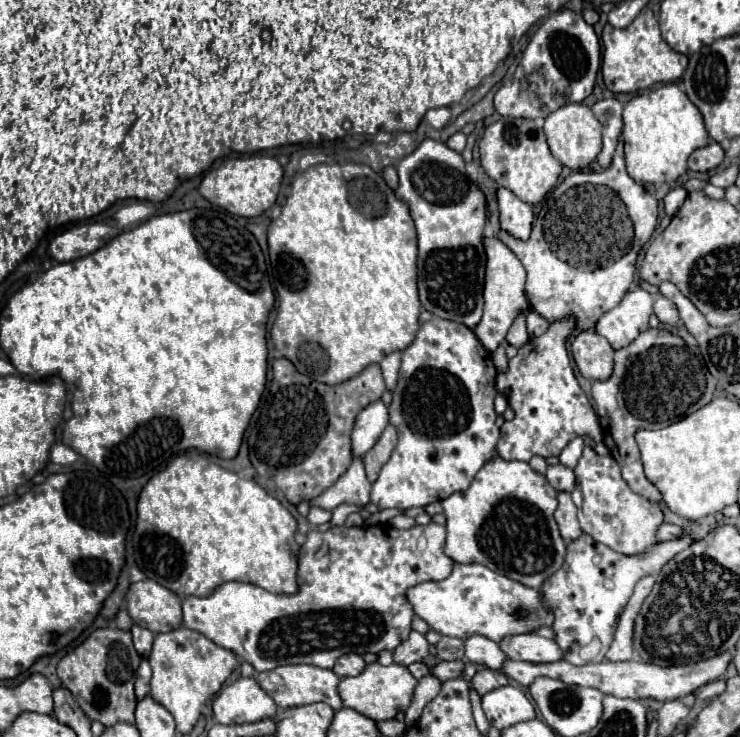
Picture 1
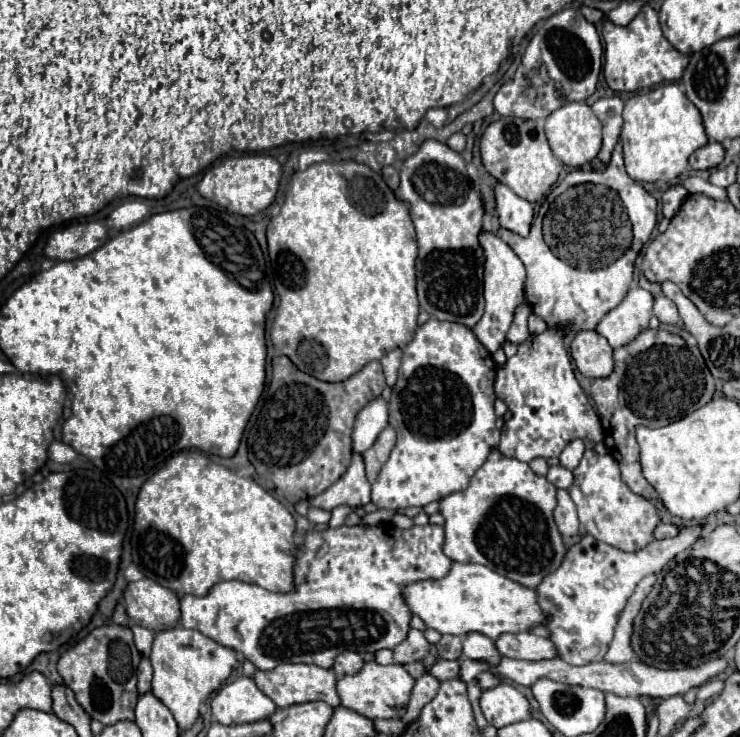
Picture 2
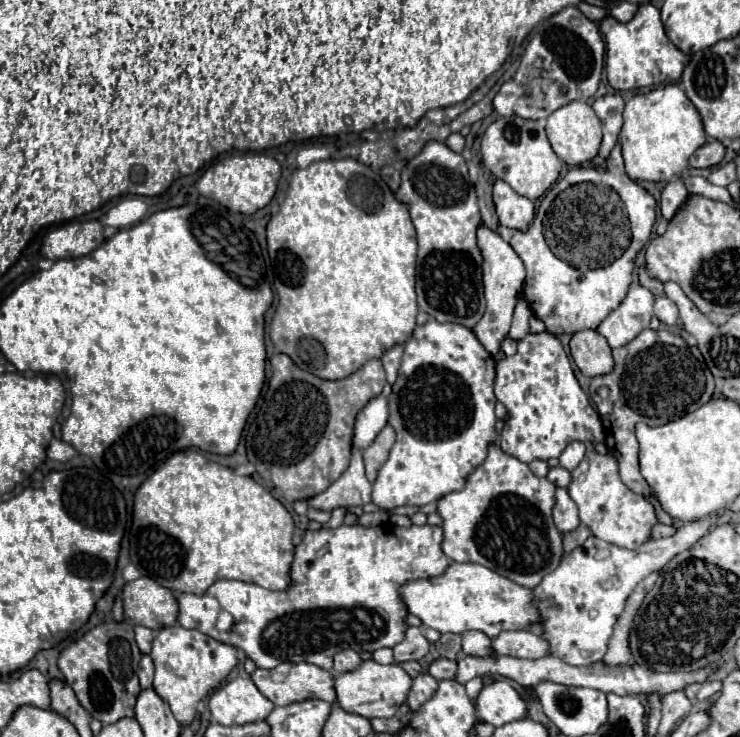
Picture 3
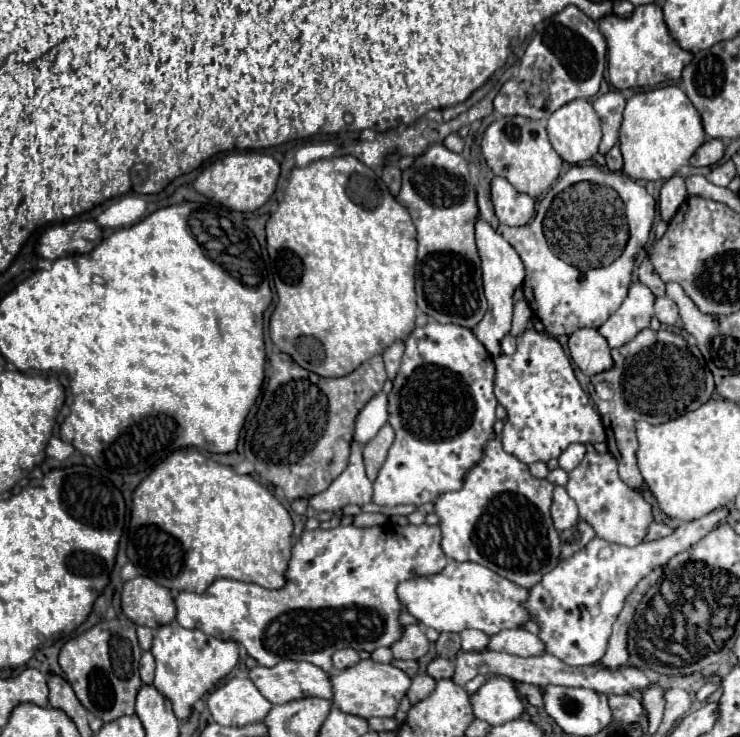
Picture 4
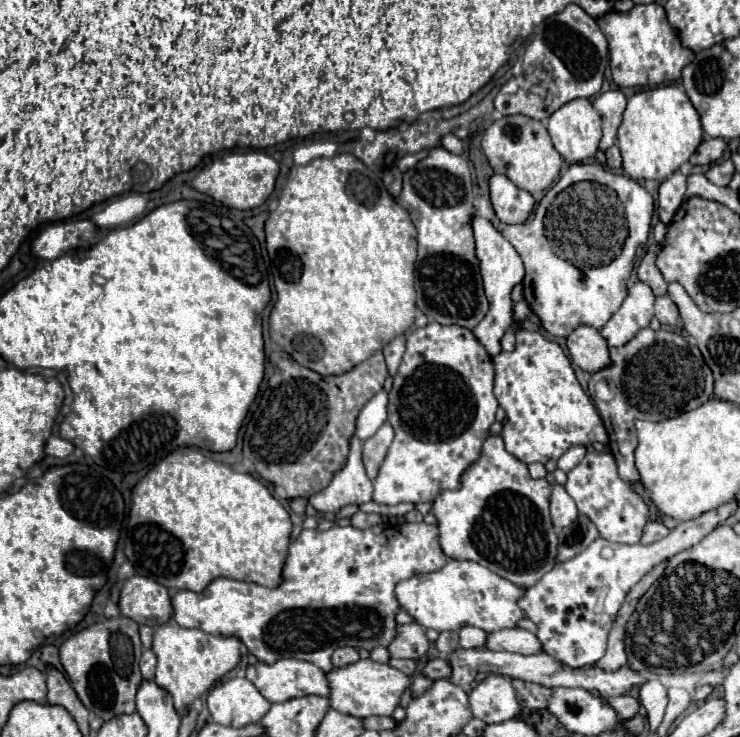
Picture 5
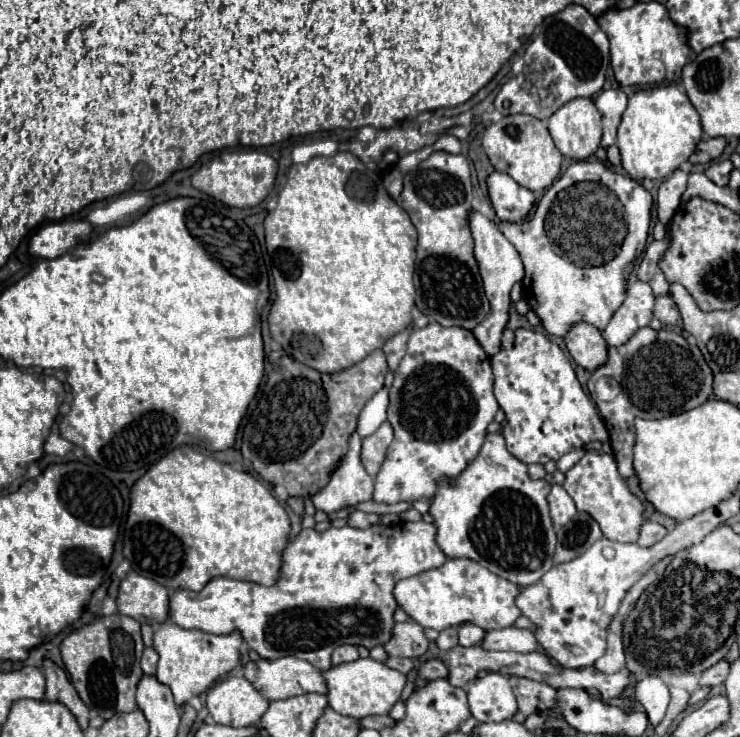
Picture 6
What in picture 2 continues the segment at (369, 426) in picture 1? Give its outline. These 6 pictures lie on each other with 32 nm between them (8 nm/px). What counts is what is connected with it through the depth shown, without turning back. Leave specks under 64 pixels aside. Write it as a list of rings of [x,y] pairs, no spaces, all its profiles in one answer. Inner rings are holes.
[[[382,396],[368,402],[356,416],[354,432],[352,432],[352,448],[356,452],[368,450],[376,436],[386,428],[388,424],[388,404]]]

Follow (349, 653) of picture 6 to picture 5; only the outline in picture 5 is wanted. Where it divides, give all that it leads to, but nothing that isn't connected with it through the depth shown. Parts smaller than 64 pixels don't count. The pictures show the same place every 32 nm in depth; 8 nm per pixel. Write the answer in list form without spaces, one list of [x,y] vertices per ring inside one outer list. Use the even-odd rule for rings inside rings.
[[[344,646],[344,648],[336,648],[334,654],[332,654],[332,664],[334,668],[340,668],[340,666],[346,666],[346,664],[352,664],[356,662],[360,656],[358,656],[358,650],[352,648],[352,646]]]

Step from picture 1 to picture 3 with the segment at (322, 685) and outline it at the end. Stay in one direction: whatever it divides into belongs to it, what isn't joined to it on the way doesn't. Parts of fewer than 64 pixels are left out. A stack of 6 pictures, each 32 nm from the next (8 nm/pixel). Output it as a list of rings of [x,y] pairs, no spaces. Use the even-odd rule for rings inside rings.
[[[282,662],[272,670],[264,670],[264,668],[256,668],[250,674],[252,682],[256,684],[256,688],[260,688],[260,692],[272,700],[276,706],[286,706],[290,702],[300,702],[300,700],[308,700],[308,698],[320,698],[326,702],[334,702],[336,700],[336,692],[334,692],[334,682],[332,682],[332,674],[308,664],[308,662]]]

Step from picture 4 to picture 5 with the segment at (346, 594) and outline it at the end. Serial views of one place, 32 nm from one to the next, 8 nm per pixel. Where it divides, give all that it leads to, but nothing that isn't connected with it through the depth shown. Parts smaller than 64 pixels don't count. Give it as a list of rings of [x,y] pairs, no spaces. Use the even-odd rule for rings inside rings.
[[[382,521],[366,530],[358,530],[352,524],[332,526],[324,532],[302,530],[288,546],[282,582],[276,588],[264,588],[232,578],[216,578],[200,594],[190,590],[176,592],[172,596],[172,618],[182,628],[200,628],[218,636],[240,636],[248,650],[262,662],[272,664],[280,658],[298,658],[330,672],[330,656],[338,646],[352,646],[358,650],[388,646],[396,636],[394,614],[398,610],[398,600],[394,596],[394,586],[410,576],[440,570],[446,560],[448,558],[438,544],[438,528],[426,522],[404,522],[402,526],[392,526]]]

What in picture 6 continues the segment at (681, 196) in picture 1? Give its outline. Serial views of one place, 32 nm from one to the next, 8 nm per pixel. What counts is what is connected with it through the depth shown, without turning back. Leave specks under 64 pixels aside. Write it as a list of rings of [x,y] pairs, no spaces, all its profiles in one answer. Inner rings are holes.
[[[674,170],[674,174],[670,178],[666,178],[660,188],[658,188],[658,204],[656,204],[656,216],[658,220],[668,226],[668,222],[672,220],[678,204],[680,204],[680,196],[686,190],[686,182],[688,182],[688,172],[684,170]]]

